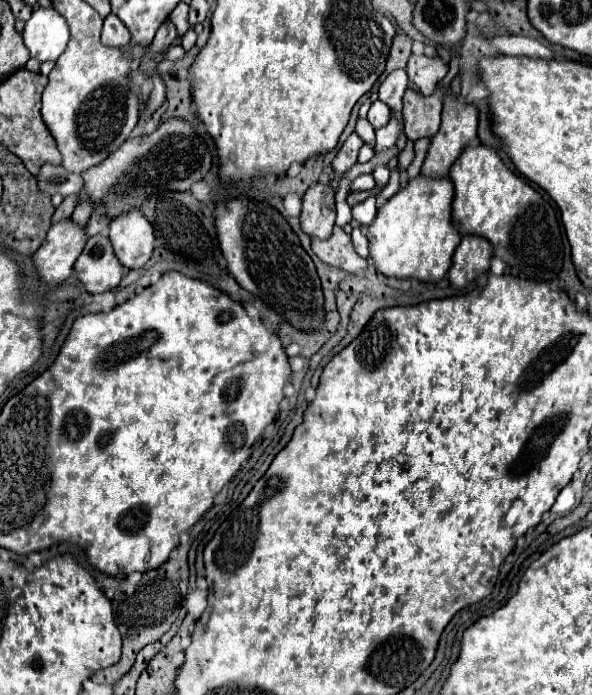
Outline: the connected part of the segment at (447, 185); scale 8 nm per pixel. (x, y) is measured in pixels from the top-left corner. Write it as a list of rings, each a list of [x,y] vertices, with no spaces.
[[[418,176],[408,182],[404,190],[394,194],[374,222],[368,226],[370,258],[378,274],[386,278],[412,278],[420,282],[440,282],[450,264],[454,250],[460,244],[460,234],[450,222],[450,206],[454,198],[454,186],[448,178]]]

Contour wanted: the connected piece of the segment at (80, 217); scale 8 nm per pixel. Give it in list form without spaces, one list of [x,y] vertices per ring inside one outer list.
[[[76,206],[74,214],[70,216],[70,220],[72,220],[74,224],[78,224],[80,228],[84,228],[84,226],[86,226],[88,218],[90,218],[90,210],[88,210],[88,206]]]

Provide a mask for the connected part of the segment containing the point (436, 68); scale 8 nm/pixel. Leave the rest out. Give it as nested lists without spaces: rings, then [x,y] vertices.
[[[410,56],[406,72],[408,80],[416,84],[424,96],[430,96],[436,90],[436,84],[446,76],[448,66],[440,58]]]

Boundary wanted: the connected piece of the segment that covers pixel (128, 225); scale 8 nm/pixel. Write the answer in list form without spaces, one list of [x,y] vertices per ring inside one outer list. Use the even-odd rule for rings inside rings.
[[[140,210],[110,222],[110,242],[116,258],[128,270],[140,270],[152,256],[154,230]]]

